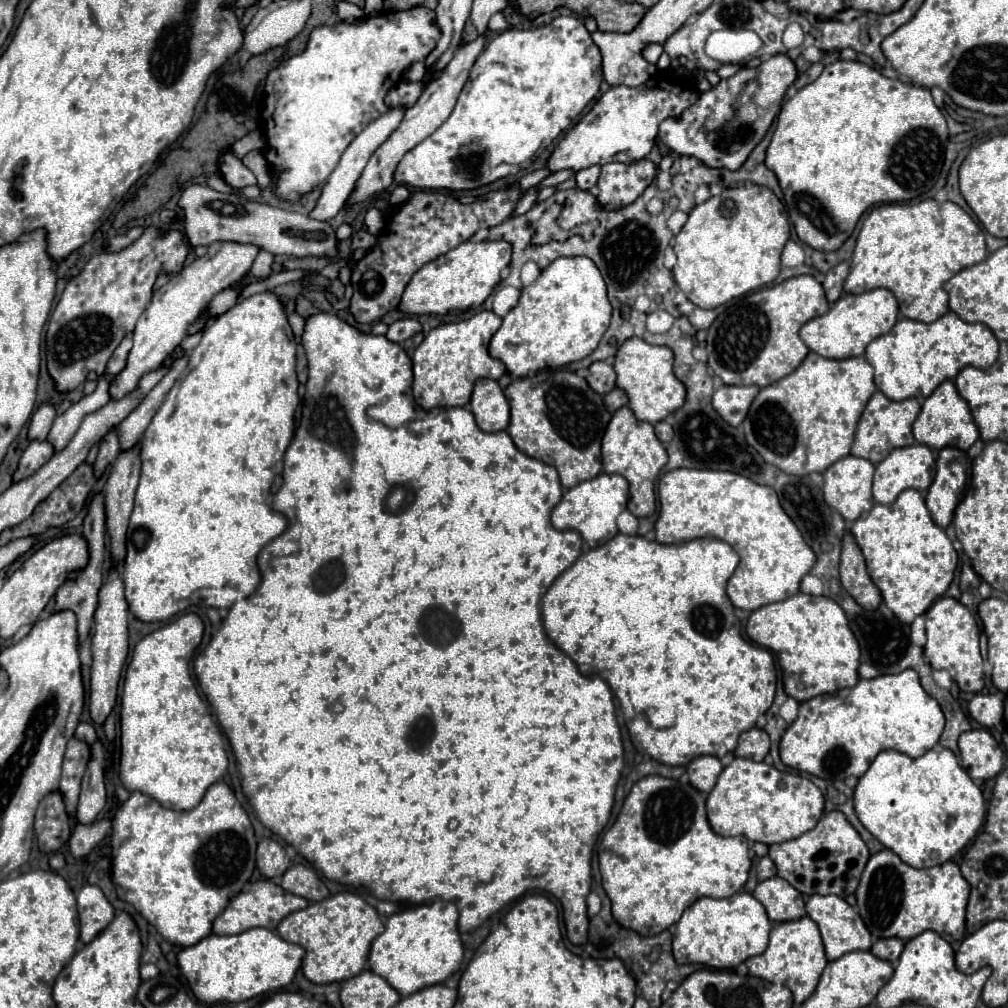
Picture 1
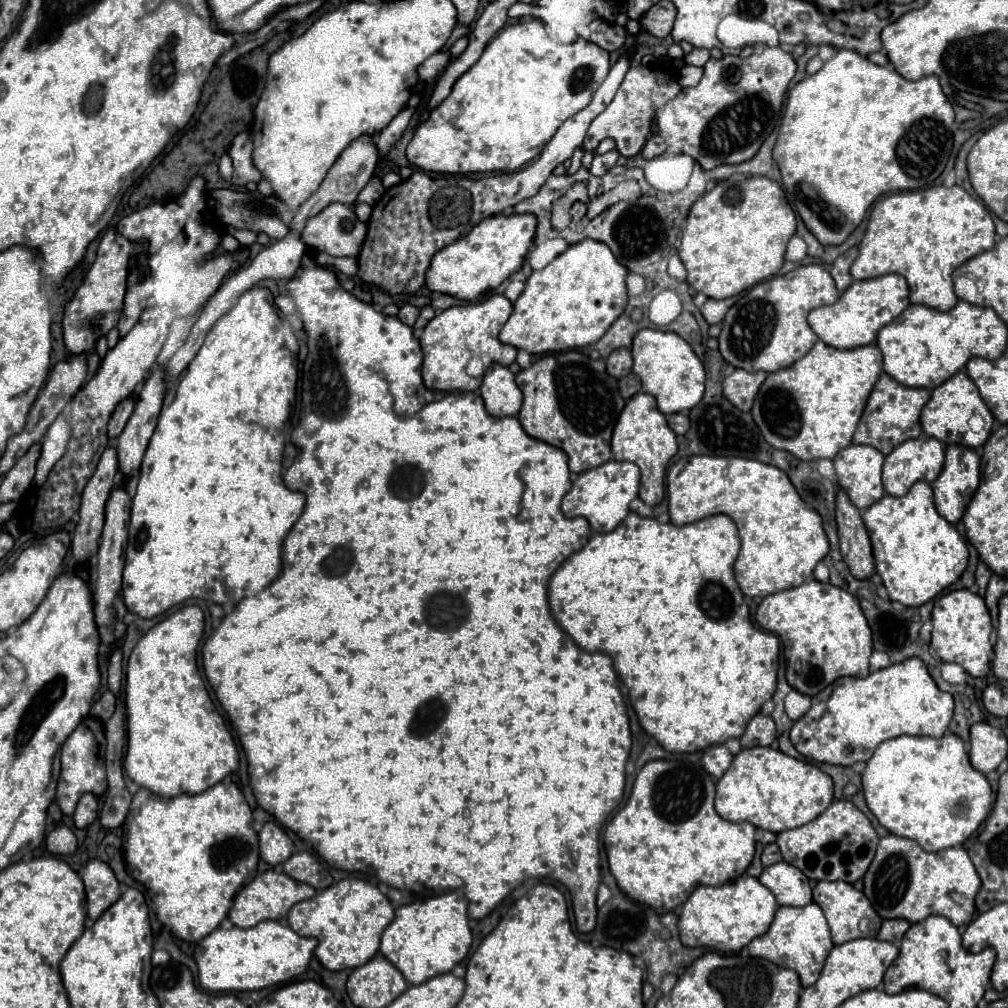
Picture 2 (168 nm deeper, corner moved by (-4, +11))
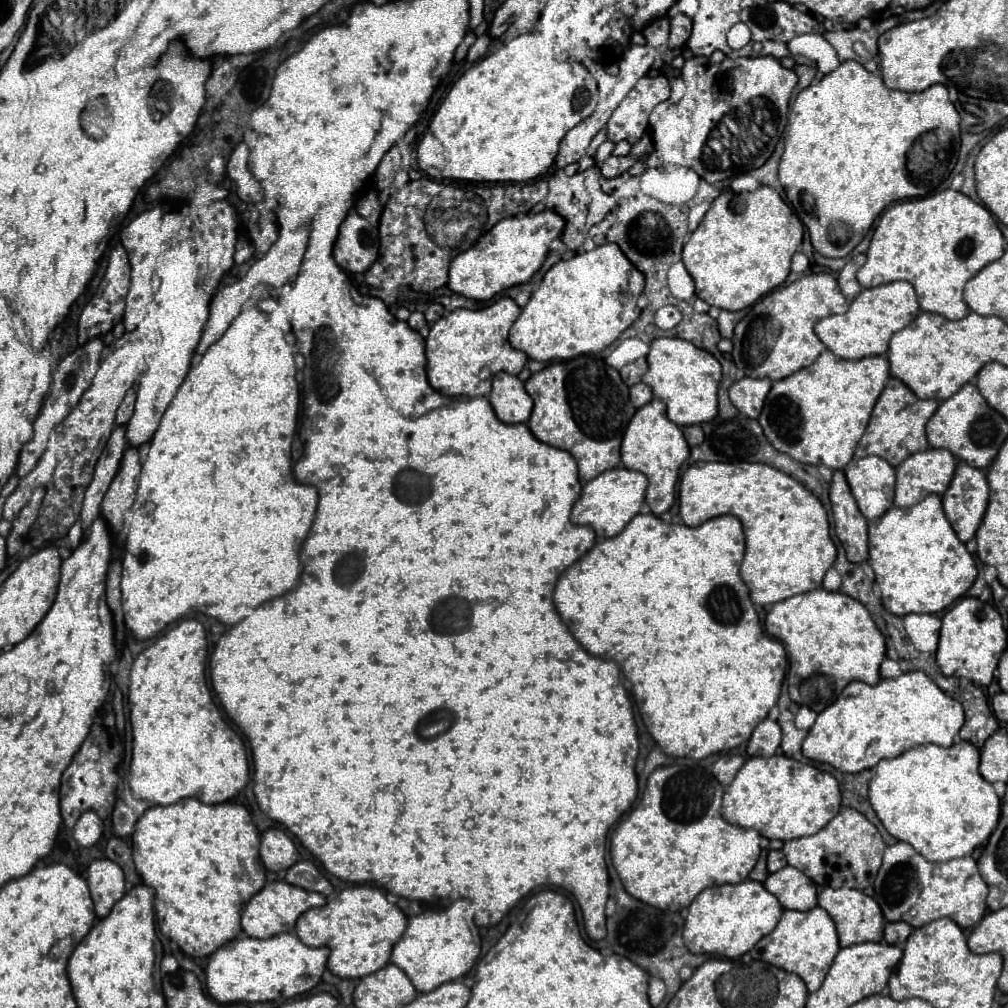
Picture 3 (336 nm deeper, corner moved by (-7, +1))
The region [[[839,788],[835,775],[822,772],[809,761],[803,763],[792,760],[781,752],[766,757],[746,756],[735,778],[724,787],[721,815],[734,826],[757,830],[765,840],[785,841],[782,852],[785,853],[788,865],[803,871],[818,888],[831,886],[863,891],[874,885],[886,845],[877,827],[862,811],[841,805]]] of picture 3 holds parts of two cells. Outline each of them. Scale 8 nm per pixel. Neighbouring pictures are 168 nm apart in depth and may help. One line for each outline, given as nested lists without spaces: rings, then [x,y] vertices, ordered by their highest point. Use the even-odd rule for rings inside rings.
[[[781,752],[766,757],[746,756],[744,764],[739,768],[735,778],[724,787],[721,815],[724,820],[734,826],[757,830],[765,840],[794,840],[819,832],[839,813],[840,806],[842,806],[839,788],[835,775],[830,772],[822,772],[811,765],[809,761],[803,763],[792,760]]]
[[[840,806],[839,813],[819,832],[784,843],[782,852],[788,865],[803,871],[818,888],[831,886],[862,891],[874,885],[886,847],[877,827],[862,811],[849,806]]]

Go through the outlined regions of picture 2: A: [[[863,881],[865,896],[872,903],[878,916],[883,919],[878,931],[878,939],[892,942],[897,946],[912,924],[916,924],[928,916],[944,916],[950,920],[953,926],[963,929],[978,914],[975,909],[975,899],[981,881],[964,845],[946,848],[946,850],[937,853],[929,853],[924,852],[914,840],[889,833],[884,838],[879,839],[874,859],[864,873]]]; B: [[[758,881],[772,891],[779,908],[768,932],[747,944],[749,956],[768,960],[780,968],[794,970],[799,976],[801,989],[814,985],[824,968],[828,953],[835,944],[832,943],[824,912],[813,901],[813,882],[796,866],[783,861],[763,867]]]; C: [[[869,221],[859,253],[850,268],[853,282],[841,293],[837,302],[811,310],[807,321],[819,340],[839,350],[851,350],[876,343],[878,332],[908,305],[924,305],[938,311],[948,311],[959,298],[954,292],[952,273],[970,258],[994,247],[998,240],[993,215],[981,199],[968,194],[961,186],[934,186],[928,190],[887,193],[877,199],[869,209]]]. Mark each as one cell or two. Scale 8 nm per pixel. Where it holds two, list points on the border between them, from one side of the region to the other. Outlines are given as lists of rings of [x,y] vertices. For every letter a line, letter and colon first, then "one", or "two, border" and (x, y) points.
A: two, border (883, 919), (900, 918), (910, 925)
B: two, border (812, 900), (810, 903), (800, 906), (779, 906)
C: two, border (853, 281), (876, 277), (884, 273), (898, 273), (907, 284), (908, 300), (911, 303)

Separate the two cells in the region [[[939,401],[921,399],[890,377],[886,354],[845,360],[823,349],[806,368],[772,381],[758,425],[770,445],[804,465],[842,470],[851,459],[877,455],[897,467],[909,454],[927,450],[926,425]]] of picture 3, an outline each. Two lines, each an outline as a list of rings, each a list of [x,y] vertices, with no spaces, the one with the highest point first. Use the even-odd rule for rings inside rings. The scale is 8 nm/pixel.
[[[823,349],[806,368],[781,380],[772,381],[758,425],[770,445],[804,465],[822,465],[842,470],[851,459],[871,418],[875,401],[889,381],[890,364],[886,354],[845,360]]]
[[[889,377],[885,389],[875,401],[865,433],[855,449],[854,459],[877,455],[897,467],[909,454],[927,450],[930,444],[927,441],[926,425],[938,404],[938,400],[917,398],[901,380]]]

